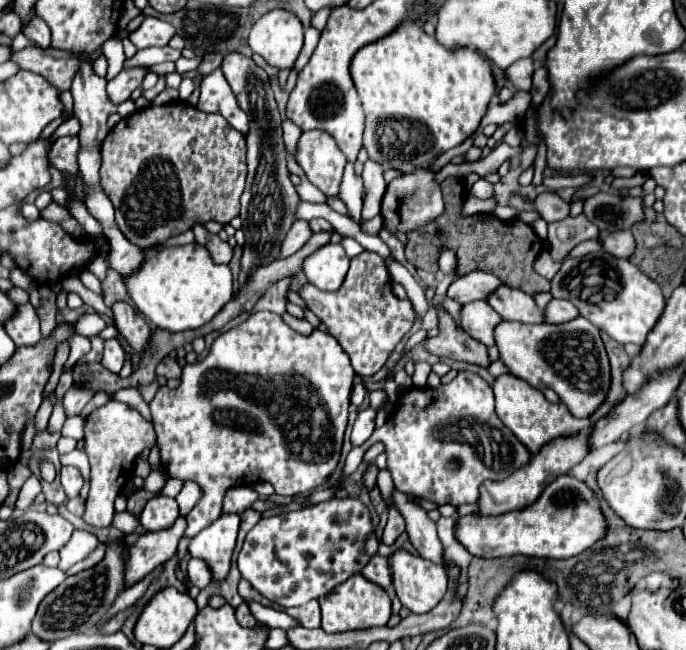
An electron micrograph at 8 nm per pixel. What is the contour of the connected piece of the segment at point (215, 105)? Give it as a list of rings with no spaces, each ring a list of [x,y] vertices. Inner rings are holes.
[[[214,70],[212,74],[202,78],[202,90],[200,90],[200,102],[198,102],[198,110],[202,112],[218,112],[222,114],[238,132],[242,132],[244,136],[248,134],[248,114],[244,114],[244,110],[240,110],[222,70]]]

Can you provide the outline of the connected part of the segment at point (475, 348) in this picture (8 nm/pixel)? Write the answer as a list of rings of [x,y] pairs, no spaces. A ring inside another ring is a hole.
[[[442,308],[438,309],[438,317],[440,317],[438,336],[426,340],[426,348],[432,354],[442,356],[442,358],[450,358],[450,360],[462,360],[462,362],[478,364],[484,368],[490,366],[488,350],[484,344],[480,344],[472,336],[464,334],[464,330],[460,330],[456,326],[454,318]]]

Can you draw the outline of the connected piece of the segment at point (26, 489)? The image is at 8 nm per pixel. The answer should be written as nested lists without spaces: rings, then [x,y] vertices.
[[[30,476],[26,482],[24,482],[24,486],[22,486],[22,490],[20,490],[20,494],[18,494],[18,500],[16,500],[16,508],[18,510],[26,510],[32,502],[34,502],[34,498],[40,494],[40,480],[36,478],[36,476]]]

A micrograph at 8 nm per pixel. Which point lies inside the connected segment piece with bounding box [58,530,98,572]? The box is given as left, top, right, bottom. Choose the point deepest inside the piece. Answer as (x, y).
(82, 543)

